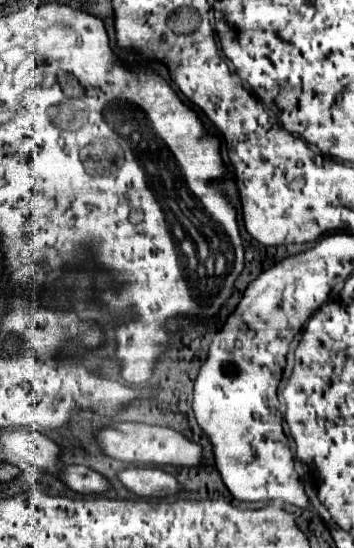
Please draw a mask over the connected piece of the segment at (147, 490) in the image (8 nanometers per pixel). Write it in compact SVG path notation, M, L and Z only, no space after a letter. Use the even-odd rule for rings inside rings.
M125 467L119 471L119 479L139 497L169 497L181 491L179 481L157 467Z

